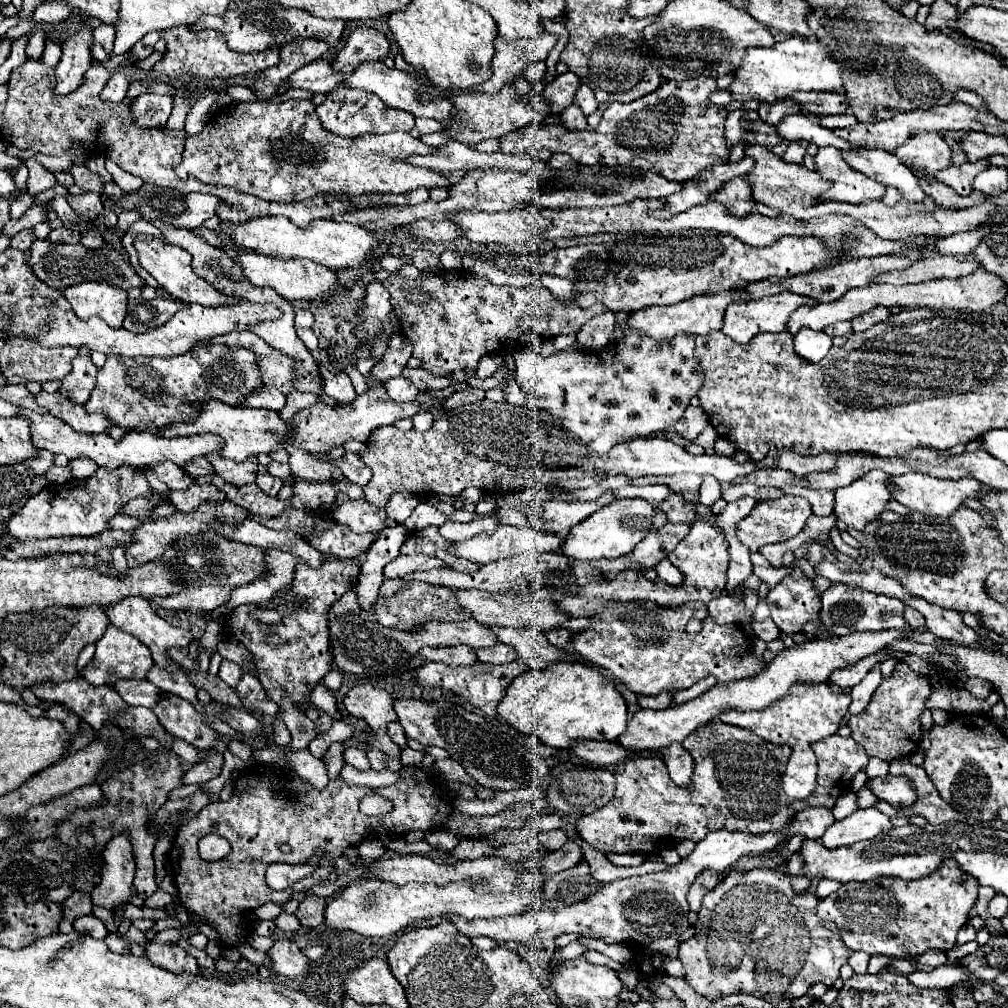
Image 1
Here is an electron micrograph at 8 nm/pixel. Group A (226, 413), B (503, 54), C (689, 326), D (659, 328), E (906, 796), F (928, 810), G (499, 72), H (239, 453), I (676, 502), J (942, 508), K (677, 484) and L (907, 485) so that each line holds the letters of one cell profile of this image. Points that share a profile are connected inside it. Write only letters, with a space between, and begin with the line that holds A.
A H
B G
C D
E
F
I
J L
K

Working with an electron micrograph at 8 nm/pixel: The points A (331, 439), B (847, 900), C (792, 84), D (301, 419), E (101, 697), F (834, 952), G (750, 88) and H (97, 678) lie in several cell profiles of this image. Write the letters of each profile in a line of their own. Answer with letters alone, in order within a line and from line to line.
A D
B
C G
E
F
H

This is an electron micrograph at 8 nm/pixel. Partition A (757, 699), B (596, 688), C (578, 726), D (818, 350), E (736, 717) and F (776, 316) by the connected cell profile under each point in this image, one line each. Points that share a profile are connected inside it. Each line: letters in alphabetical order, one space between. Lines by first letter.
A
B C
D
E
F

